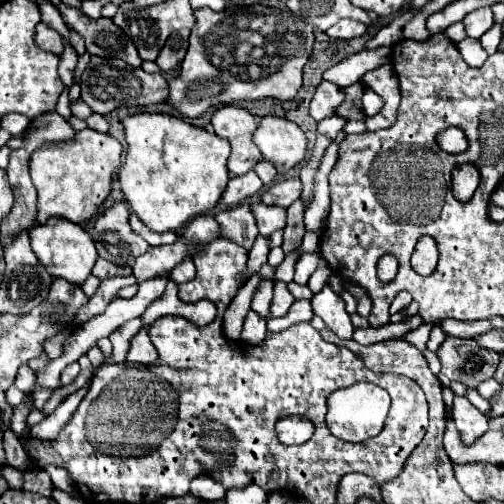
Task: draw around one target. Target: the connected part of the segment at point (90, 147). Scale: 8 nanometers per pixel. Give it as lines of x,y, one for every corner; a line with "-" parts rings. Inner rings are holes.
93,129
79,131
71,141
47,143
31,155
31,179
37,187
37,223
63,217
73,223
87,223
111,195
115,171
121,167
121,143
109,133

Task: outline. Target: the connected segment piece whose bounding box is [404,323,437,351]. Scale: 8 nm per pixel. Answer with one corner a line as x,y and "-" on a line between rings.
423,323
423,325
417,327
416,330
407,332
404,335
405,340
409,341
409,343
413,343
415,347
419,347
421,351
425,351
429,334
435,325
437,325
437,323

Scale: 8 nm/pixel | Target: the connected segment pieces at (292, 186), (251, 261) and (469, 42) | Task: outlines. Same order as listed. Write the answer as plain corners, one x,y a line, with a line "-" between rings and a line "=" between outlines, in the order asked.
293,177
293,179
285,179
285,181
279,181
279,183
273,183
261,195
261,203
289,207
291,203
299,199
299,195
301,195
301,181
297,177
=
257,237
251,251
249,251
249,259
247,259
247,273
253,275
257,273
265,263
267,263
267,253
269,253
269,247
267,247
267,237
=
470,37
456,44
465,62
471,67
481,67
486,61
488,54
481,47
478,40

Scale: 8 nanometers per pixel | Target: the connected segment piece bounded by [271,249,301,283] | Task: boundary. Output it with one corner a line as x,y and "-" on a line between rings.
297,249
297,251
293,251
293,253
285,255
283,263
275,267
275,277
271,279
273,283
275,283
275,281
293,281
293,265
295,265
295,261
297,261
299,253
301,253
301,251

